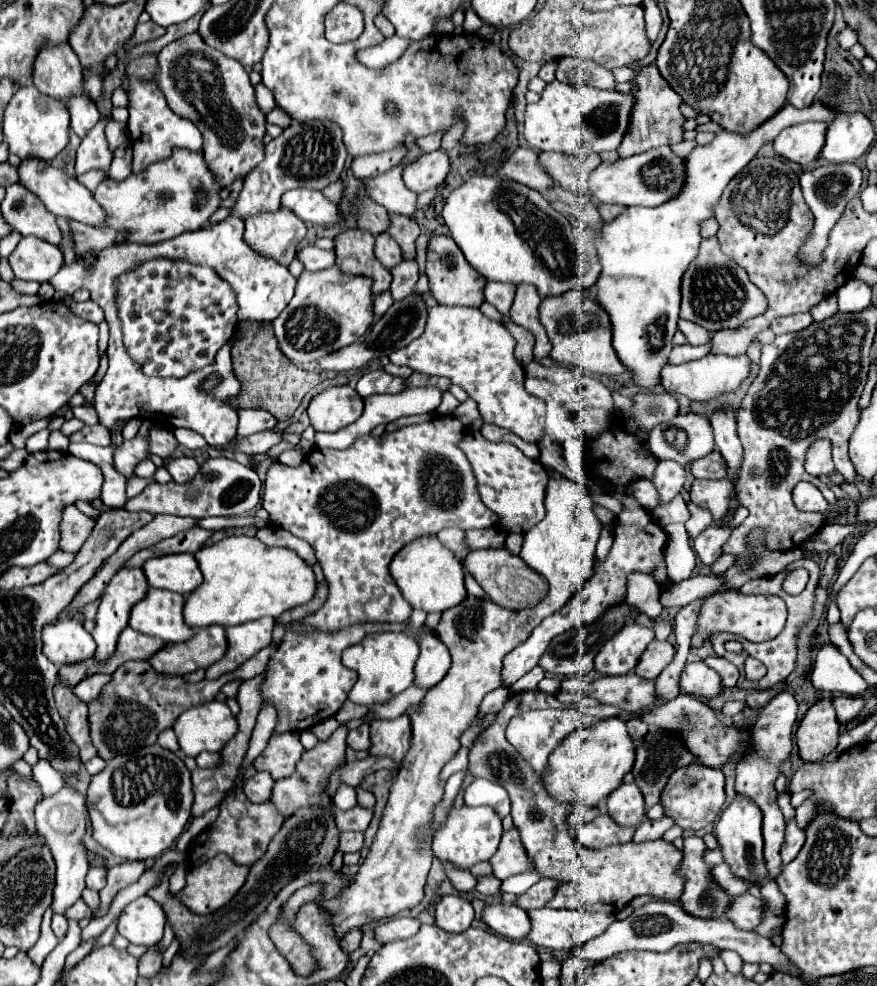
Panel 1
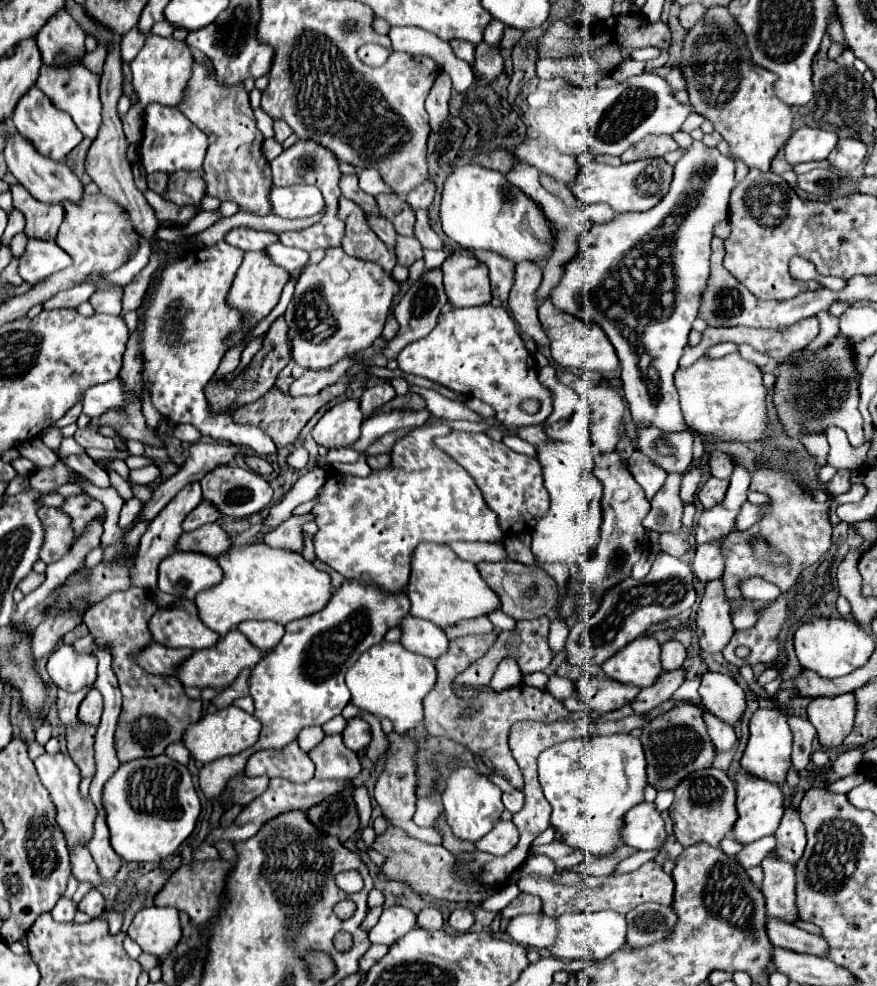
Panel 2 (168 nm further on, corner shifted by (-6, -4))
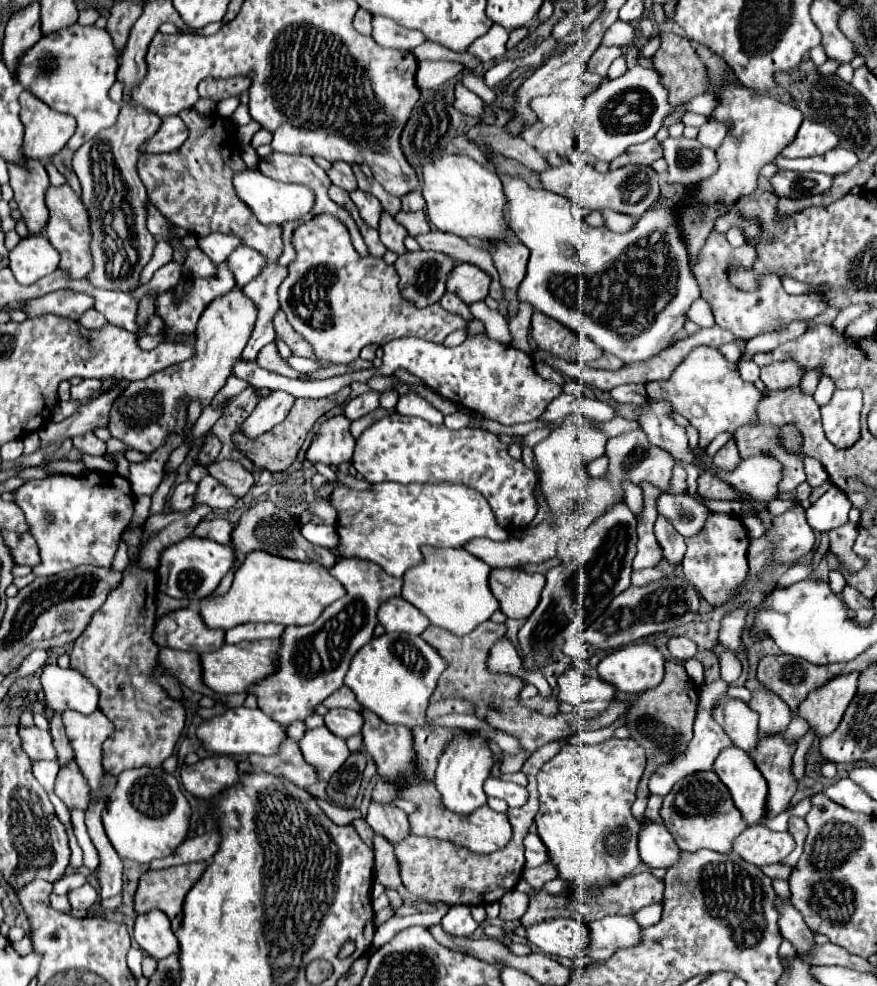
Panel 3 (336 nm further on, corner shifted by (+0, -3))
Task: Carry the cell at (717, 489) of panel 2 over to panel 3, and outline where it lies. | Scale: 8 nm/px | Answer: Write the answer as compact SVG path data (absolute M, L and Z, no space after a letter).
M701 473L697 483L699 483L697 495L703 499L735 499L739 495L733 487L727 487L723 479L711 473Z

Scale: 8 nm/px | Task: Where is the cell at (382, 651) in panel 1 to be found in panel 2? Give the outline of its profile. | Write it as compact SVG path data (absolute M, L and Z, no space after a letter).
M379 642L375 646L371 646L369 650L365 650L359 660L347 670L347 688L351 690L351 702L365 712L371 712L379 718L389 718L393 722L393 730L397 734L409 734L417 728L423 726L423 698L435 688L435 680L437 680L437 670L435 664L431 662L431 658L427 656L419 656L415 652L409 652L401 642Z

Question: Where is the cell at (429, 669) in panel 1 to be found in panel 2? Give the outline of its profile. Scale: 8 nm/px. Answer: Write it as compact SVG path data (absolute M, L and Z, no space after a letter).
M407 614L401 620L399 628L401 628L401 644L405 648L409 648L411 652L429 656L431 660L441 656L441 652L445 652L445 648L449 644L443 628L439 628L437 624L433 624L429 620L415 618L411 614Z

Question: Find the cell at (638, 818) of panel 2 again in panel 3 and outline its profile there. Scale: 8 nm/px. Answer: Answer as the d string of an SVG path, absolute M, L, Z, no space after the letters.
M643 823L639 831L639 857L649 867L669 869L679 859L679 847L665 825Z

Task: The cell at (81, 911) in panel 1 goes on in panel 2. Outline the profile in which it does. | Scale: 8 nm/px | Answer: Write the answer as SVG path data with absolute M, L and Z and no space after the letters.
M91 890L91 892L85 894L83 900L79 902L79 910L85 912L85 914L89 914L91 918L99 916L99 914L103 912L103 908L105 908L105 900L103 900L103 896L101 896L99 890Z

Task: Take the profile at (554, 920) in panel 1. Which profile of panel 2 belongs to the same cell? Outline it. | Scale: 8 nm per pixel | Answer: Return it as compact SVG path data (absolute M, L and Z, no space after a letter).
M591 912L591 914L561 914L557 918L557 924L561 928L561 932L557 934L557 944L551 948L551 954L563 960L603 960L609 954L613 954L615 950L619 950L621 946L625 946L625 936L627 936L627 920L623 914L617 912Z

